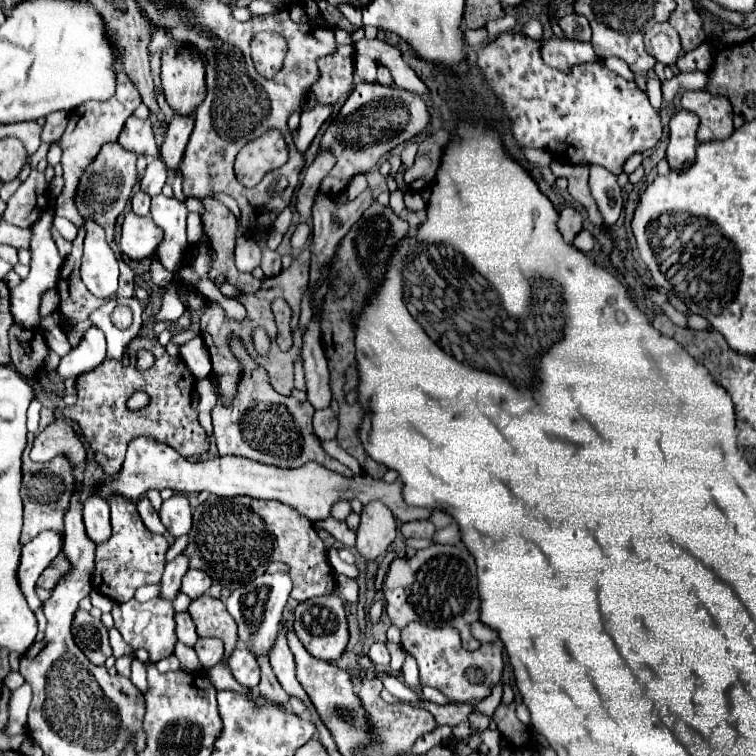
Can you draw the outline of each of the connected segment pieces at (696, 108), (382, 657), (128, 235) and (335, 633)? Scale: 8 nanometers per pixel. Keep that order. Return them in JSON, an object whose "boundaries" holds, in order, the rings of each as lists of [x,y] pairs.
{"boundaries":[[[[687,90],[681,96],[681,106],[701,118],[697,140],[721,140],[733,132],[731,102],[723,96],[713,96],[707,90]]],[[[373,642],[371,648],[369,648],[369,658],[375,666],[389,666],[389,652],[385,648],[383,642]]],[[[127,212],[121,226],[119,250],[131,260],[143,260],[151,256],[163,238],[163,230],[151,220],[151,216],[137,216]]],[[[329,594],[329,596],[321,596],[321,598],[309,598],[305,602],[301,602],[295,608],[295,620],[293,620],[293,630],[297,634],[297,638],[303,642],[303,646],[307,648],[307,652],[319,660],[331,662],[337,660],[349,640],[349,630],[347,630],[347,618],[345,618],[345,610],[343,610],[343,600],[337,594]]]]}

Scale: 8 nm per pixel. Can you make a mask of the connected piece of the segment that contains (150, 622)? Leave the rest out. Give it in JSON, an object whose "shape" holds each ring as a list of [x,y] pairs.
{"shape":[[[153,598],[145,604],[139,604],[137,600],[125,602],[125,604],[115,604],[113,606],[113,620],[115,620],[115,628],[121,632],[123,640],[137,648],[145,648],[151,654],[153,662],[159,662],[167,656],[173,654],[175,644],[177,644],[177,636],[175,636],[175,620],[173,620],[173,606],[167,600],[161,598]]]}

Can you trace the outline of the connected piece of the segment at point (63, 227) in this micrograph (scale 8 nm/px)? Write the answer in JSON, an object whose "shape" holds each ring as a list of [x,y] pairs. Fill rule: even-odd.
{"shape":[[[55,216],[53,227],[68,241],[73,241],[77,236],[78,228],[65,218]]]}

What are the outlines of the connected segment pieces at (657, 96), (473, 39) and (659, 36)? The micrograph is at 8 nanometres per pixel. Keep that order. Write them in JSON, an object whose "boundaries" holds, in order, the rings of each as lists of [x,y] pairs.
{"boundaries":[[[[657,77],[647,78],[647,93],[651,105],[660,112],[662,107],[662,92],[661,92],[661,82]]],[[[477,28],[477,30],[465,30],[465,42],[471,46],[479,46],[487,40],[487,30],[485,28]]],[[[657,24],[645,32],[645,50],[661,64],[673,66],[681,52],[679,34],[667,24]]]]}

